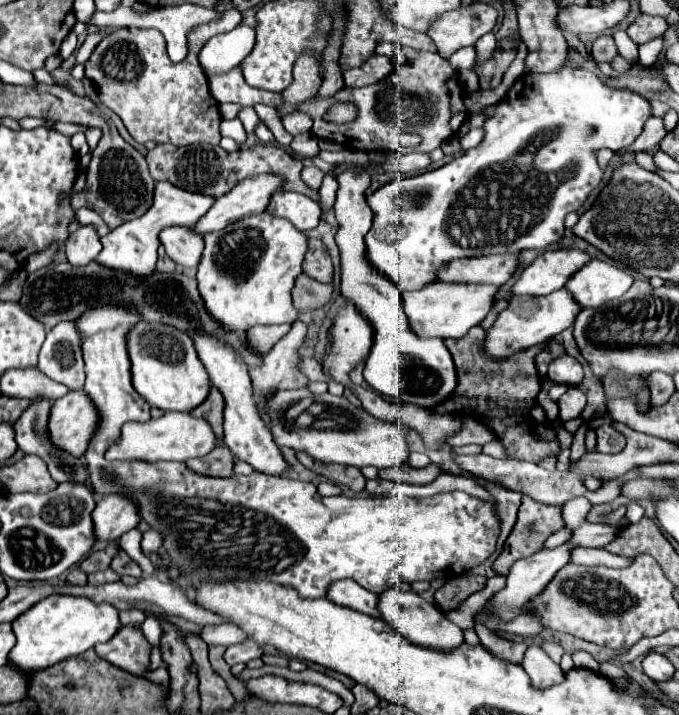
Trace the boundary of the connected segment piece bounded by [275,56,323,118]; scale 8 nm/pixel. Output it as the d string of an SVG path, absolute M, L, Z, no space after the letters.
M301 56L295 62L295 70L293 70L295 80L285 92L281 92L283 106L275 108L279 118L295 112L299 104L307 102L309 98L313 98L317 94L321 82L323 82L317 72L319 72L319 64L311 56Z

